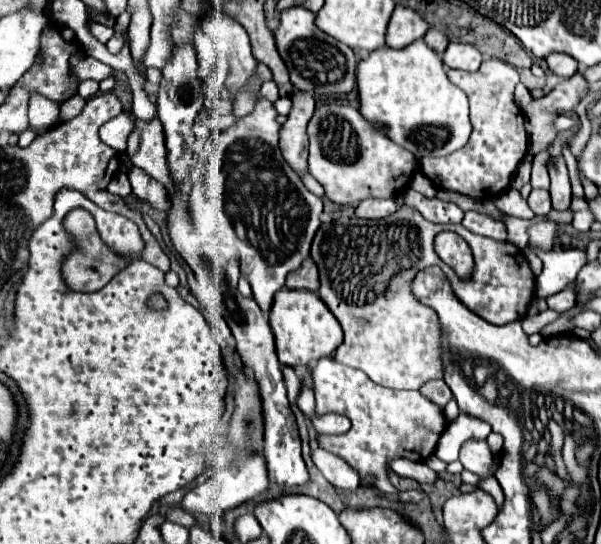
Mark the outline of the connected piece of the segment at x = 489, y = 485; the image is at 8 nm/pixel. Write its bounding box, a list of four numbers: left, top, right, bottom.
[478,478,504,508]

